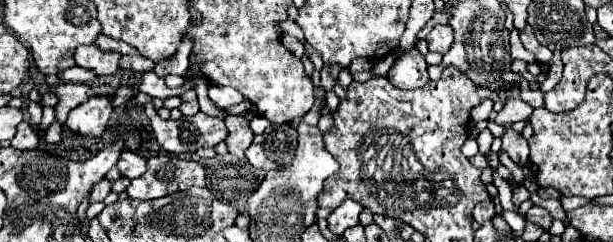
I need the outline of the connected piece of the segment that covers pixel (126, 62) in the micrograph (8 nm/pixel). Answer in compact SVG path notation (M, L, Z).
M101 32L96 38L96 44L102 46L102 50L112 50L112 52L122 54L120 68L124 68L124 70L132 70L132 72L138 72L138 74L154 70L152 60L144 58L134 47L125 42L114 40Z

